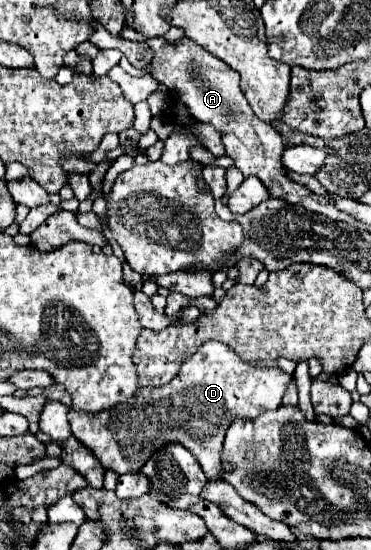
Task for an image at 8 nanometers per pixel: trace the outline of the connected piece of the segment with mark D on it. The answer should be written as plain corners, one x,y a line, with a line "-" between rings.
211,340
181,364
179,374
165,386
139,388
139,394
131,402
101,410
99,414
71,408
71,432
107,470
115,470
117,474
139,472
153,452
169,442
179,442
197,458
209,480
219,480
223,438
231,422
235,418
251,420
265,410
275,410
289,380
291,376
281,368
251,366
229,346

